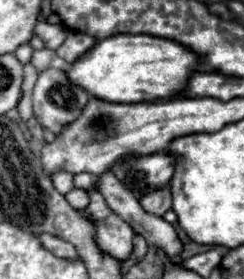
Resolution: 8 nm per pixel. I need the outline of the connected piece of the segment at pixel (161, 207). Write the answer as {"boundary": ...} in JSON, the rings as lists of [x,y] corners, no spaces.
{"boundary":[[[168,187],[160,189],[160,191],[154,191],[154,193],[148,193],[140,199],[142,207],[146,209],[146,213],[152,213],[152,215],[158,215],[162,217],[170,207],[172,207],[172,195],[168,191]]]}

